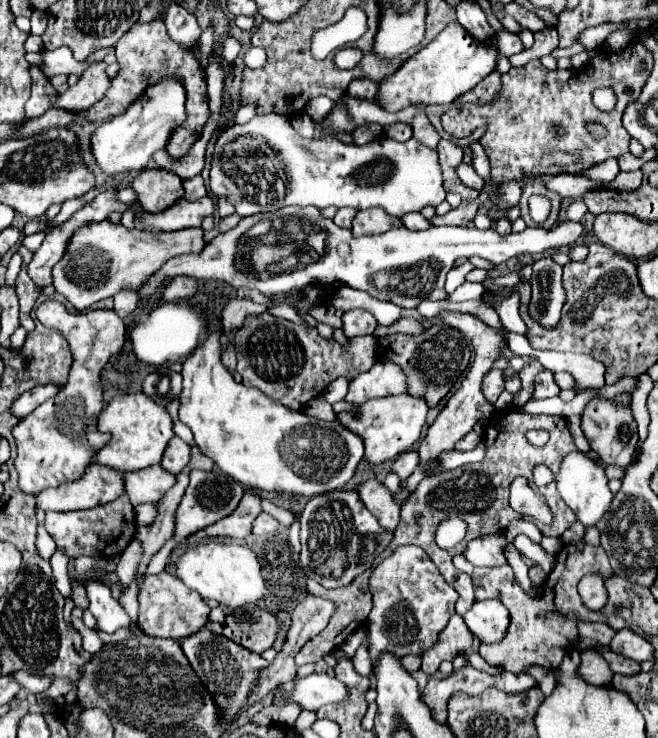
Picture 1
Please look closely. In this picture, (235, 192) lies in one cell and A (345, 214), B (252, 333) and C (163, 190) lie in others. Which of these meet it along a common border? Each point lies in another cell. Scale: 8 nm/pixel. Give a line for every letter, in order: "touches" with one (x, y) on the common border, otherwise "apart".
A: touches (349, 207)
B: apart
C: apart

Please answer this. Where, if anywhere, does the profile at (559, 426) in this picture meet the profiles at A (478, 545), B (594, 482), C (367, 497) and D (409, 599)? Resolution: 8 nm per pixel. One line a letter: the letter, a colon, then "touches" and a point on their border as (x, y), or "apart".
A: touches (481, 536)
B: touches (564, 501)
C: touches (398, 517)
D: touches (435, 567)

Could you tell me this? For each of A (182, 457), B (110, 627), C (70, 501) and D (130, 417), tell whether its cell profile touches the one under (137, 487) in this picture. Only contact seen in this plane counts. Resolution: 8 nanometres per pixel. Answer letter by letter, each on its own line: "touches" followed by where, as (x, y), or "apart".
A: touches (166, 470)
B: apart
C: touches (123, 483)
D: touches (141, 468)

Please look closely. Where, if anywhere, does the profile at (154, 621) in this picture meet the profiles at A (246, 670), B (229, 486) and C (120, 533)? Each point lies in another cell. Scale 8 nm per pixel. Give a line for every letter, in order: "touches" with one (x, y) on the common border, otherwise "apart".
A: touches (192, 633)
B: touches (150, 575)
C: apart

